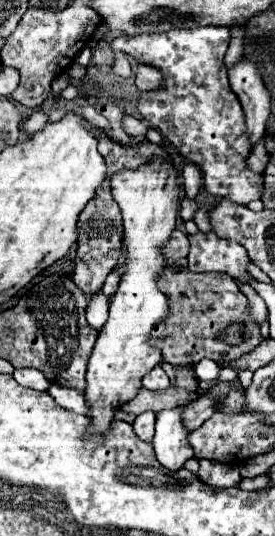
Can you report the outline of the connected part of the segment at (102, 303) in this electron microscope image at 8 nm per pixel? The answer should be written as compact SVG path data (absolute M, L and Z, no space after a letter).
M102 288L96 292L96 296L88 302L88 308L86 308L86 320L92 328L100 330L104 326L108 318L108 298L104 296Z

